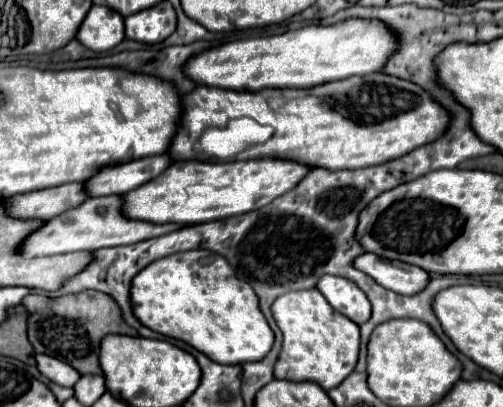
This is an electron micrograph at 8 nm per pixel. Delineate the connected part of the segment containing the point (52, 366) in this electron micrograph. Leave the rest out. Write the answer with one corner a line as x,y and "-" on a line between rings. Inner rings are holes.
37,354
35,356
37,360
37,368
43,376
47,376
51,382
59,384
59,386
73,386
75,380
79,380
79,372
75,368
71,368
69,364
57,360
57,358
51,358
47,354

